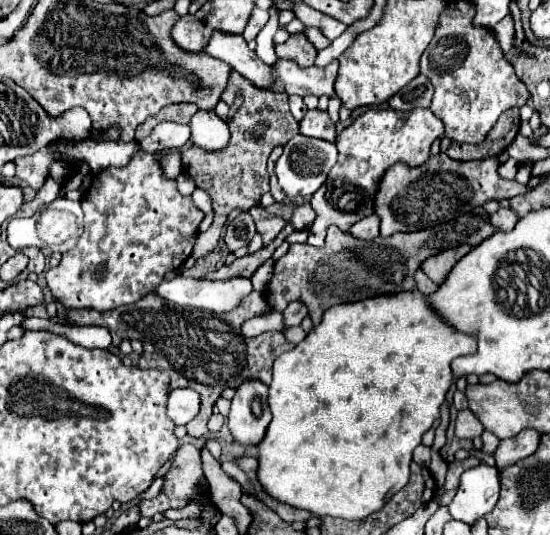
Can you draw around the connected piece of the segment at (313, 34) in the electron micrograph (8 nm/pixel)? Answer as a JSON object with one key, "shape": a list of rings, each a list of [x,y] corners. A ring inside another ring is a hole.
{"shape":[[[307,28],[305,34],[307,34],[307,38],[313,42],[313,46],[319,48],[319,50],[325,48],[325,46],[329,46],[329,40],[327,40],[327,38],[317,30],[317,28]]]}

